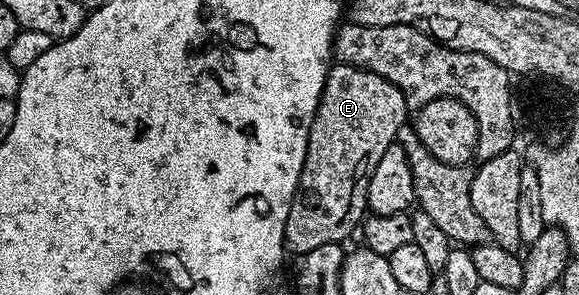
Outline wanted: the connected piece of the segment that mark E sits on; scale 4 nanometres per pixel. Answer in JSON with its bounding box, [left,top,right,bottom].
[285,62,407,256]

